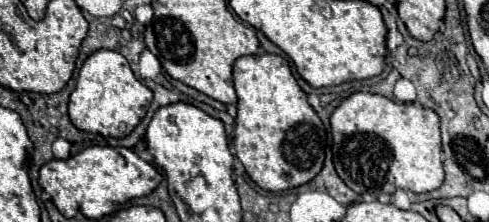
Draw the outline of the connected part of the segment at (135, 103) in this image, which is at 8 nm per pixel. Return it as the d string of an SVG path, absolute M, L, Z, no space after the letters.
M97 50L81 66L77 86L69 96L69 118L73 126L83 132L123 138L131 134L133 128L141 122L151 104L151 98L151 90L135 78L129 62L119 52Z

